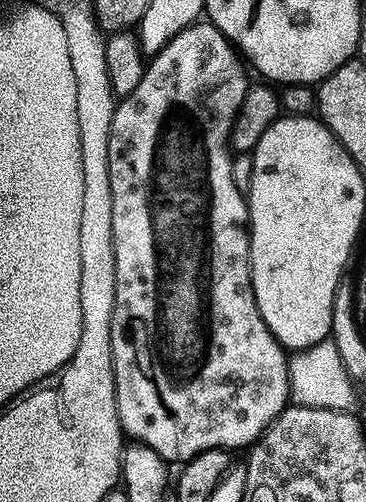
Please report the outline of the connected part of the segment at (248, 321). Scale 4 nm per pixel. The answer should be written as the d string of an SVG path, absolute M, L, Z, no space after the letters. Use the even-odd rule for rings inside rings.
M199 19L194 24L181 30L179 34L173 36L173 39L169 39L159 53L156 53L147 61L147 69L143 72L141 83L137 83L136 89L129 91L129 95L116 104L113 111L113 123L109 127L107 158L109 159L109 187L113 191L113 247L115 248L115 270L117 271L115 306L113 307L113 319L111 320L111 342L113 343L113 359L115 360L115 402L119 412L119 424L122 425L124 434L132 442L148 445L153 451L157 451L157 455L161 455L163 460L168 463L174 463L174 461L185 463L189 458L201 455L201 451L209 451L210 449L236 451L235 449L244 448L243 450L246 450L258 441L260 435L275 422L277 415L281 415L281 411L286 409L291 401L291 384L289 383L289 371L287 370L289 353L288 350L284 349L280 341L271 334L265 319L261 319L261 311L257 307L257 299L253 291L253 283L251 282L251 230L247 220L247 198L241 185L235 182L235 173L231 170L231 157L233 157L232 150L229 148L231 129L234 127L238 111L242 107L242 101L245 99L249 88L247 73L243 70L243 65L245 66L244 58L237 52L236 46L228 41L227 36L217 26L212 25L210 21Z

